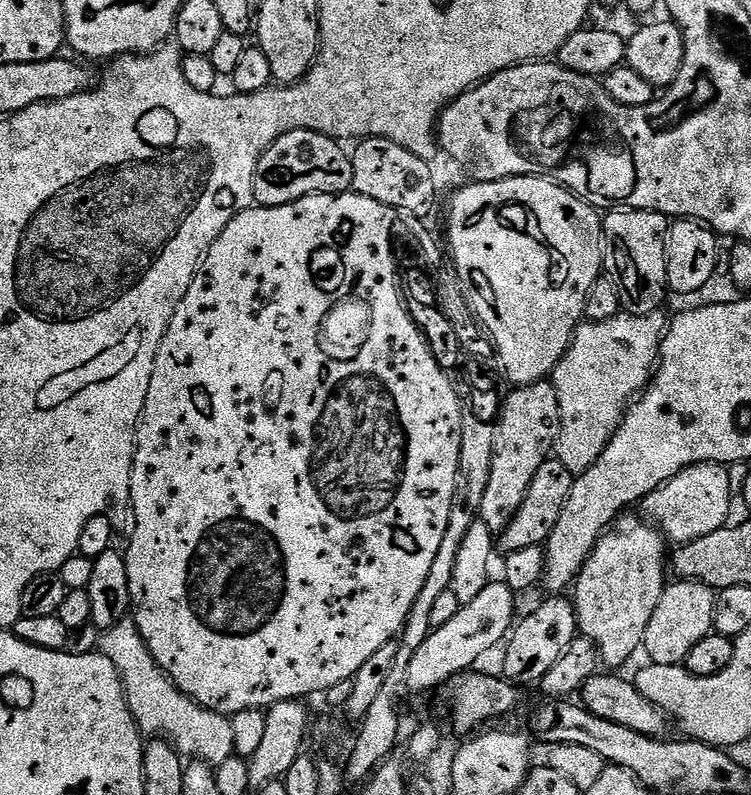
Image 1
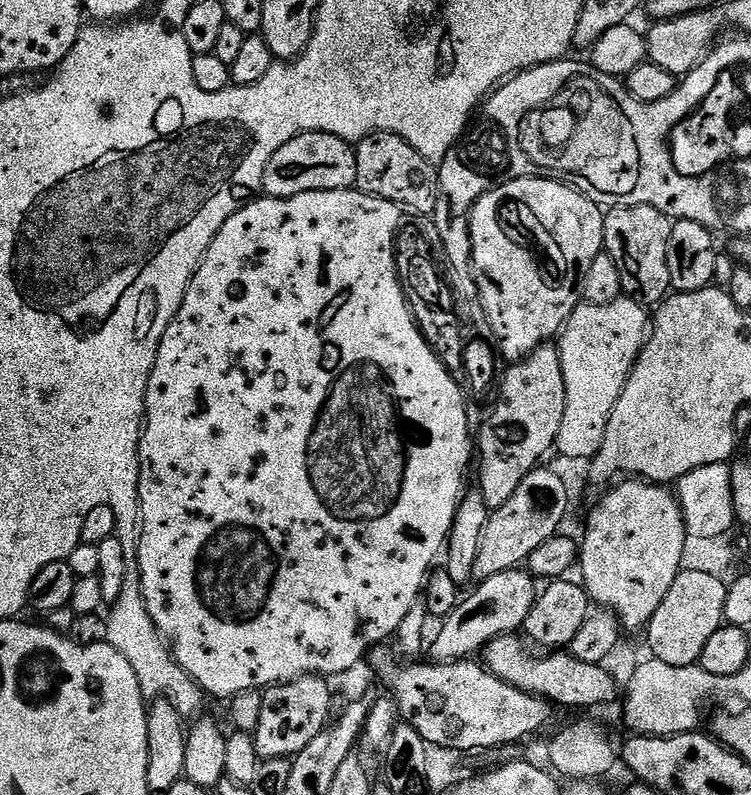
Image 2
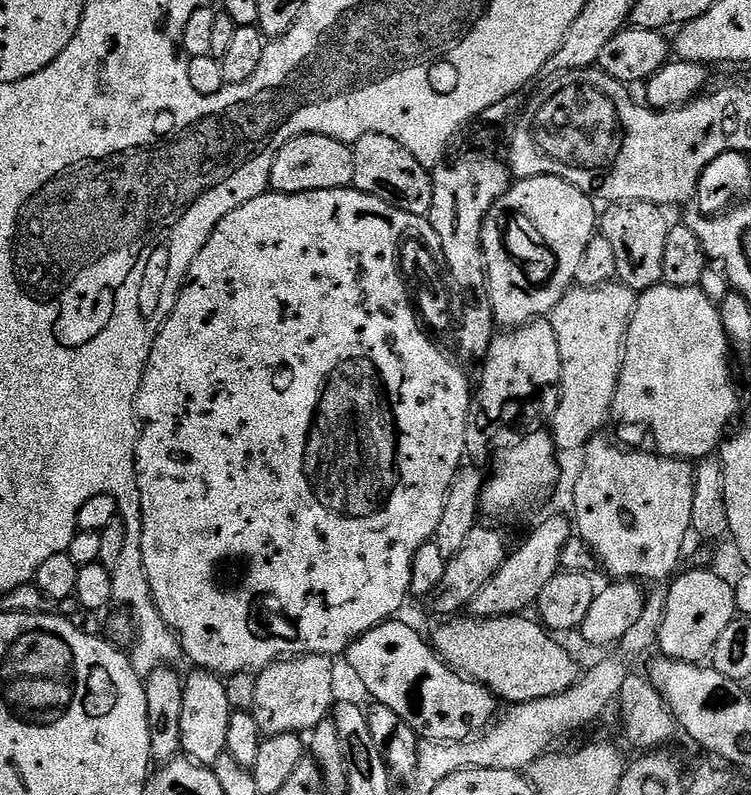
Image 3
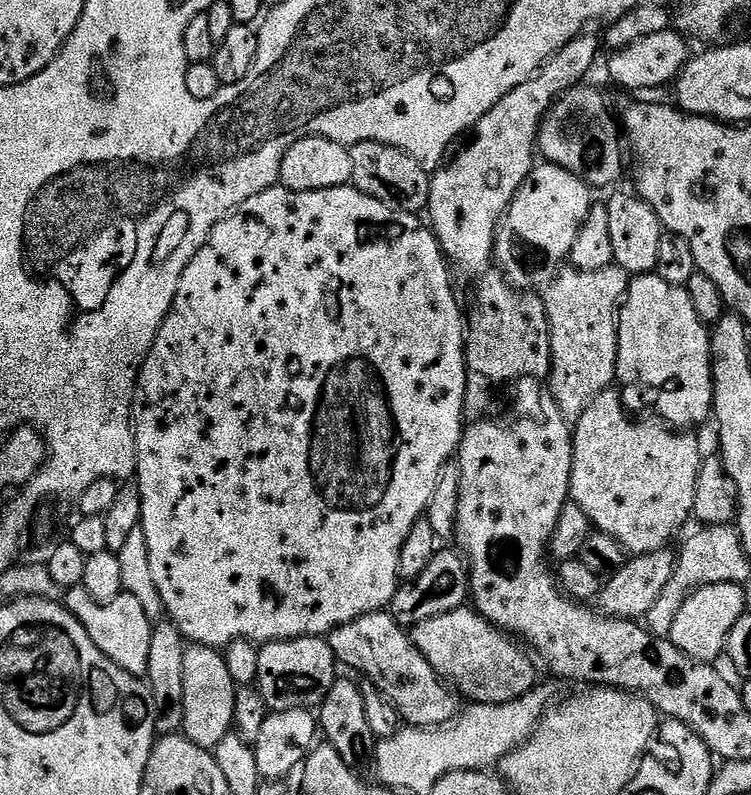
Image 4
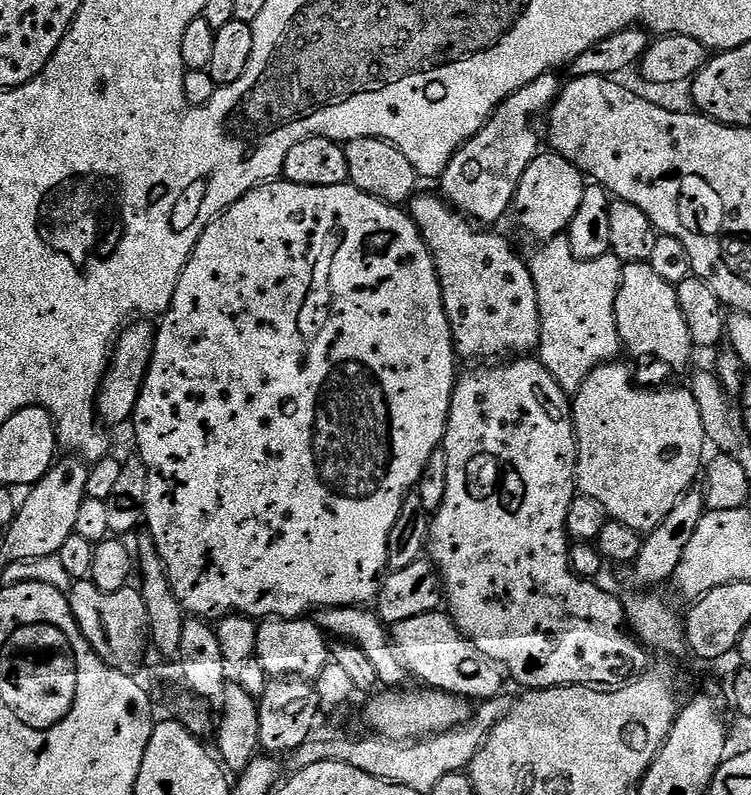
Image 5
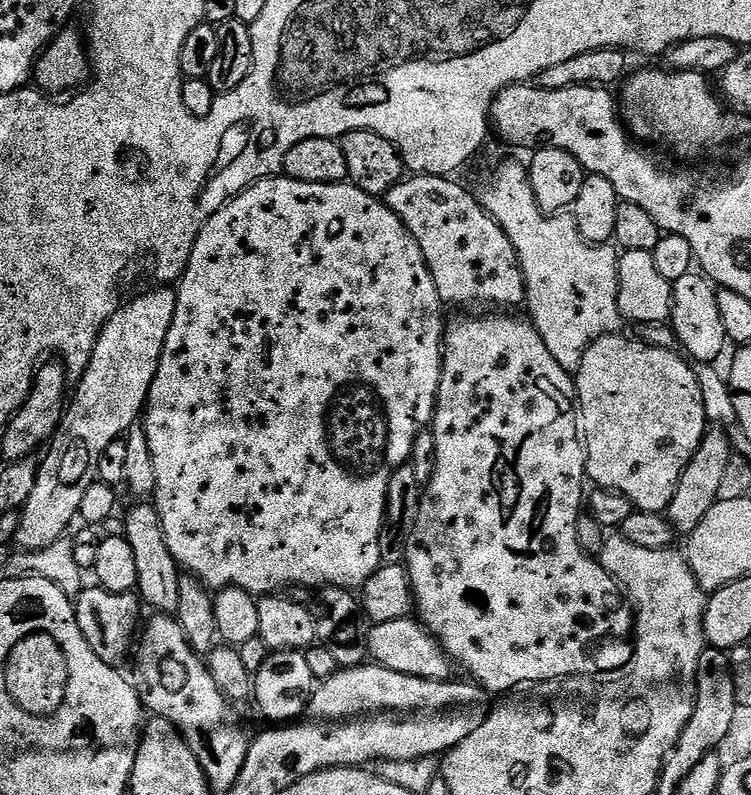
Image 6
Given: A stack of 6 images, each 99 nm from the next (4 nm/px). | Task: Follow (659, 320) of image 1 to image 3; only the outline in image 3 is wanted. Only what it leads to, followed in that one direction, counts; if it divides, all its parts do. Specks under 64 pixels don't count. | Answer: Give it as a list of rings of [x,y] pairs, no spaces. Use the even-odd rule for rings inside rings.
[[[609,282],[596,288],[573,286],[550,313],[562,358],[560,401],[550,418],[550,435],[561,453],[579,453],[601,431],[600,423],[611,413],[624,335],[636,305],[637,293],[627,287],[631,288],[624,282]]]

